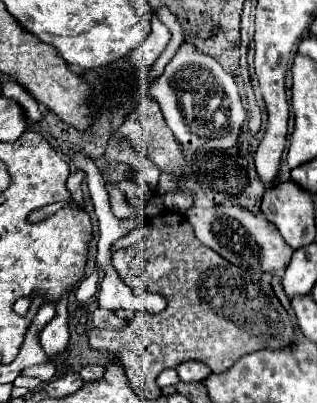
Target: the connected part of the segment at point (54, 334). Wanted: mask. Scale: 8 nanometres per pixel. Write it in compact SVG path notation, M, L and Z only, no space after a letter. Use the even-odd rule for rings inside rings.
M63 293L61 301L57 303L57 315L51 323L47 323L41 329L39 341L43 345L43 349L47 351L47 355L51 357L51 361L55 359L55 355L67 347L69 341L69 329L67 329L67 305L69 305L69 295L71 293Z

